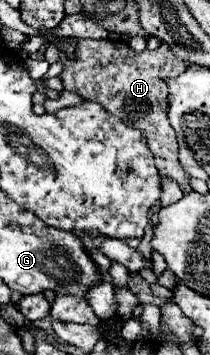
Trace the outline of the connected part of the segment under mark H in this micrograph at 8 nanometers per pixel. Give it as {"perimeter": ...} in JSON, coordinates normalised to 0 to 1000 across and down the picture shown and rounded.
{"perimeter":[[[362,113],[362,163],[324,163],[286,124],[238,118],[210,163],[238,180],[286,175],[305,186],[276,214],[305,254],[486,293],[524,321],[571,327],[590,349],[657,361],[695,389],[762,496],[838,507],[876,552],[914,541],[905,490],[848,456],[848,400],[800,344],[800,248],[781,231],[781,214],[857,214],[886,197],[876,169],[848,169],[790,124],[762,124],[743,141],[638,146],[590,113]]]}

